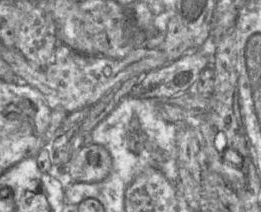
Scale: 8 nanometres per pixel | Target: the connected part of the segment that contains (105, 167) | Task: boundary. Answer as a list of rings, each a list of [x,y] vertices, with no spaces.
[[[91,143],[82,146],[63,167],[74,182],[94,183],[104,180],[111,171],[112,158],[102,145]]]

